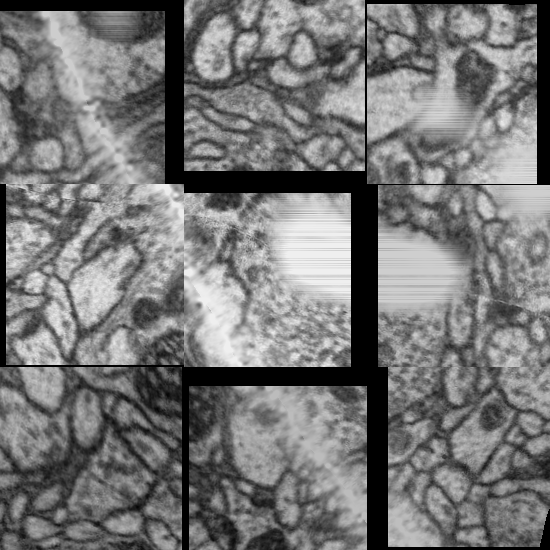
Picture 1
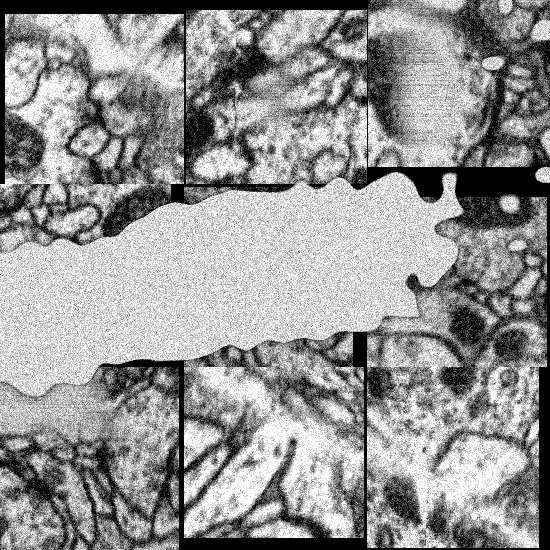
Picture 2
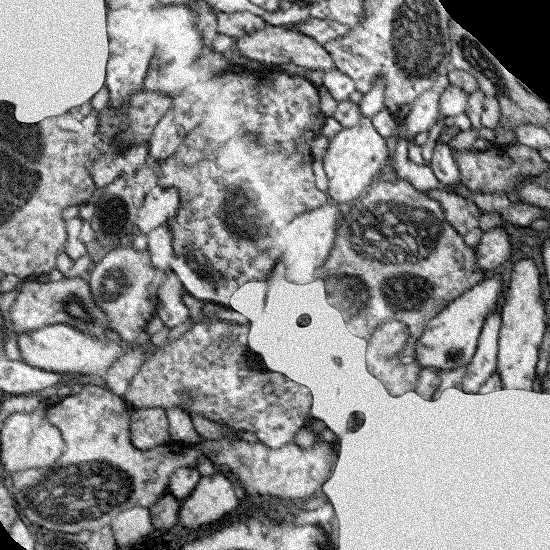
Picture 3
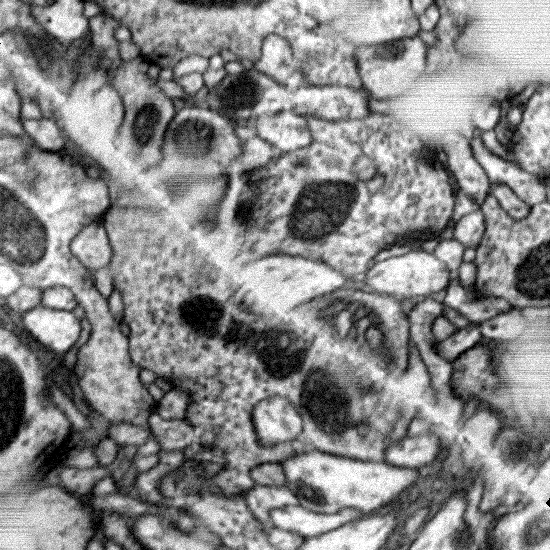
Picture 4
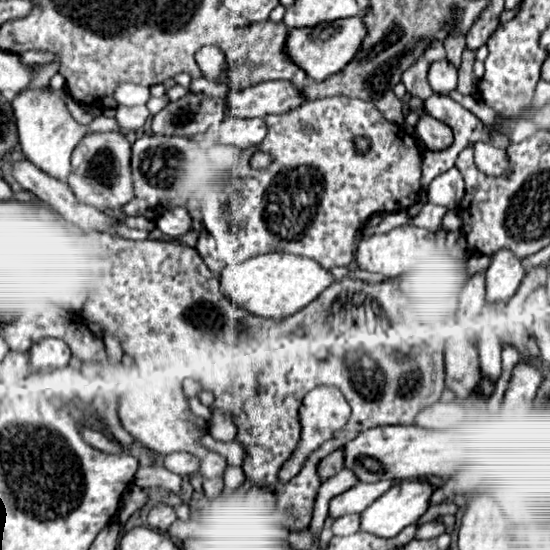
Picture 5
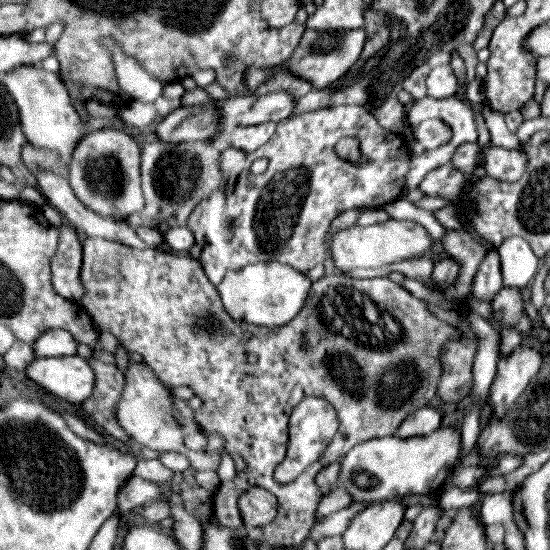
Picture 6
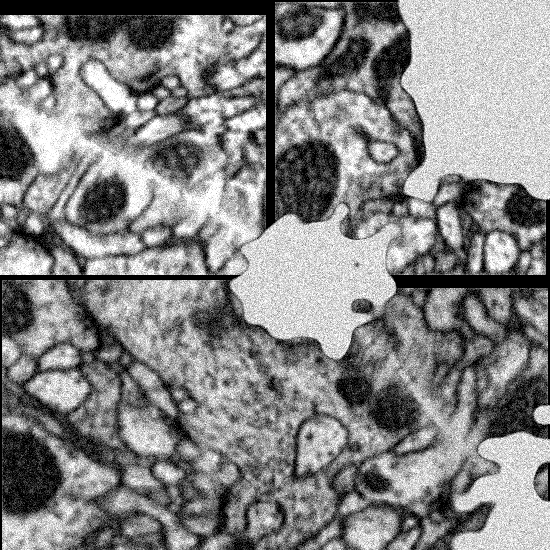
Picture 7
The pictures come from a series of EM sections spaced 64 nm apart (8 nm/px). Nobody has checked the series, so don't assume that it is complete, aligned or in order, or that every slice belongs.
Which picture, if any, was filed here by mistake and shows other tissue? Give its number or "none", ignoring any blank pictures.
none

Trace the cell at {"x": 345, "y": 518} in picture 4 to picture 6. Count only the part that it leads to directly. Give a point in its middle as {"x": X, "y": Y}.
{"x": 336, "y": 525}

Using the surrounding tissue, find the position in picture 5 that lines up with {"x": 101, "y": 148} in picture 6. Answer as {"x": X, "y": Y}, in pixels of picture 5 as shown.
{"x": 97, "y": 150}

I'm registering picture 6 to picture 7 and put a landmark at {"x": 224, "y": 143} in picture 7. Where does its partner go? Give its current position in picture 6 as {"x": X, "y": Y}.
{"x": 232, "y": 160}

